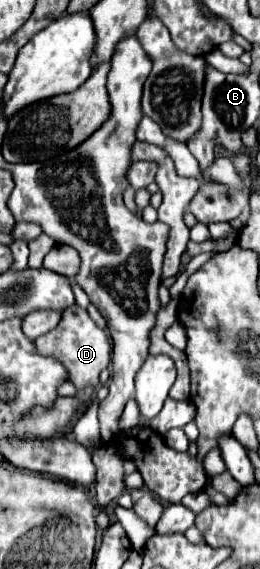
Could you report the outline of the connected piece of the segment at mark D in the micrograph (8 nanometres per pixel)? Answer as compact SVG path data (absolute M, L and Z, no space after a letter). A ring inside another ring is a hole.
M77 304L65 308L57 328L53 328L45 336L37 338L35 344L37 344L37 352L41 352L41 356L57 356L57 360L61 360L65 364L65 368L69 368L69 380L79 390L89 384L97 386L101 370L107 368L111 362L111 340L109 340L107 332L101 330L91 320L87 310Z

